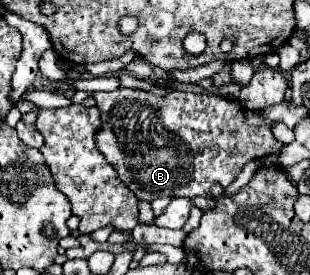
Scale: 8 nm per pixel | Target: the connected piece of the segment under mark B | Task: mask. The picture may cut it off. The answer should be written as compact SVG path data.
M125 87L109 93L97 91L93 99L101 113L95 145L139 201L151 203L159 197L197 195L221 197L249 161L279 155L285 147L273 137L271 127L249 125L245 109L237 99L189 91L157 97Z

